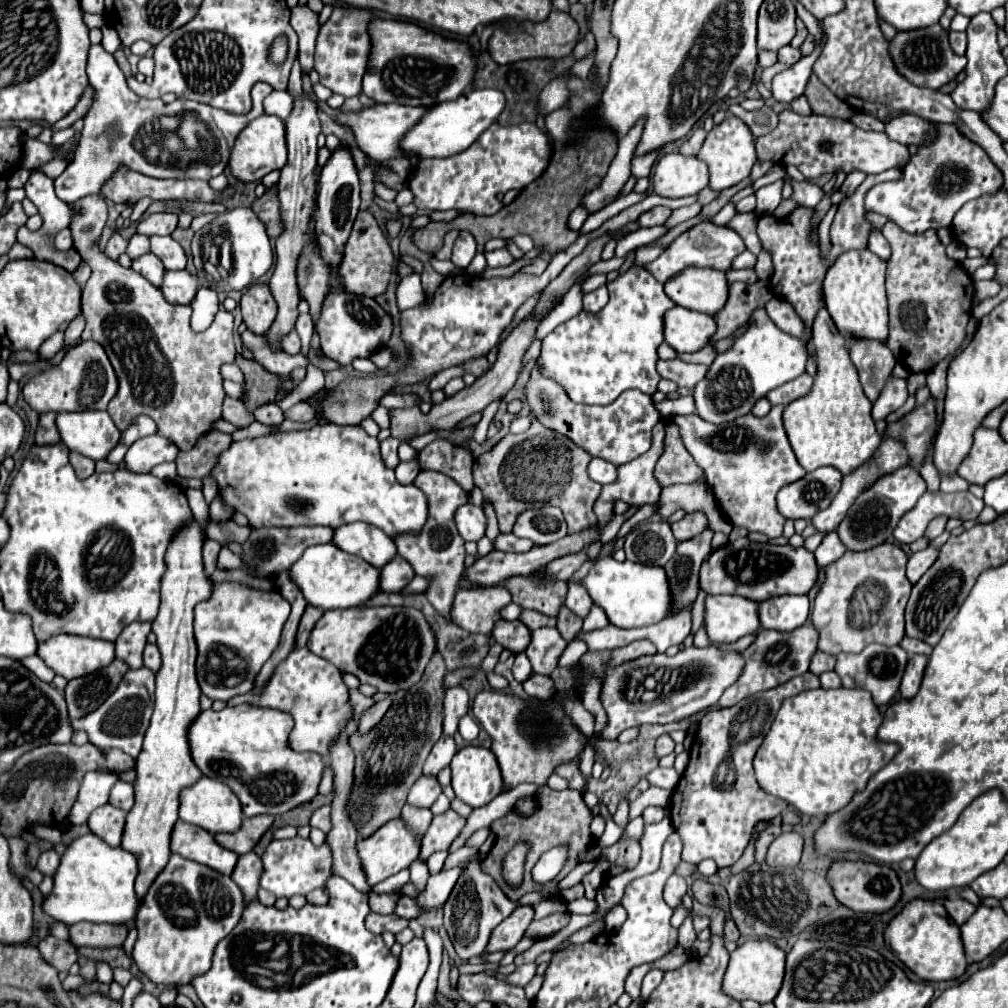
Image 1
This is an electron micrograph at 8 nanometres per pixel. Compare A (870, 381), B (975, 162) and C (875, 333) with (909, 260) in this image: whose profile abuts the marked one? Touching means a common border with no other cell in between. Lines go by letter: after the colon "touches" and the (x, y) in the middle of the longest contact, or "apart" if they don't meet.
A: touches (891, 352)
B: touches (908, 231)
C: touches (887, 303)

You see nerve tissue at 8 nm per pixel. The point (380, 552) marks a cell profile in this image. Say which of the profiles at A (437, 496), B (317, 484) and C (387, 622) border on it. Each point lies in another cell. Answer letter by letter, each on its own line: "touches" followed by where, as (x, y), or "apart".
A: touches (396, 547)
B: touches (368, 524)
C: apart

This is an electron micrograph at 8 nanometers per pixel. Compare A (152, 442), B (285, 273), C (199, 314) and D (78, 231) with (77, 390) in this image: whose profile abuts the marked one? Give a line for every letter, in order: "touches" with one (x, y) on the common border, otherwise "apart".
A: apart
B: apart
C: apart
D: touches (111, 365)

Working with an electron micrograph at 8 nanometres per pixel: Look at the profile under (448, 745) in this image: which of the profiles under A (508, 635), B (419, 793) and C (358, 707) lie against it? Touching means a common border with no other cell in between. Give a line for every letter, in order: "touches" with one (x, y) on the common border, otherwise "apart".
A: apart
B: touches (429, 774)
C: apart

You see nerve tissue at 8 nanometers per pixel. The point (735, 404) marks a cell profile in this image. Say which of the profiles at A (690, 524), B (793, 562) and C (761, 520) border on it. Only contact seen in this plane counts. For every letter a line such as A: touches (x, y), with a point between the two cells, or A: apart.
A: apart
B: apart
C: touches (719, 423)

